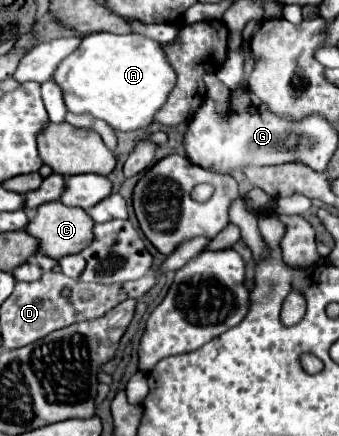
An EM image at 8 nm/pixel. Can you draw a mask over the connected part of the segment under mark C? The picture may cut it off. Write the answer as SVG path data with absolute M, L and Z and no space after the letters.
M57 200L57 202L41 204L37 210L39 210L39 218L37 218L35 236L41 240L39 252L59 260L63 256L77 254L91 244L95 222L83 208L71 208L71 206L65 206L61 200Z

